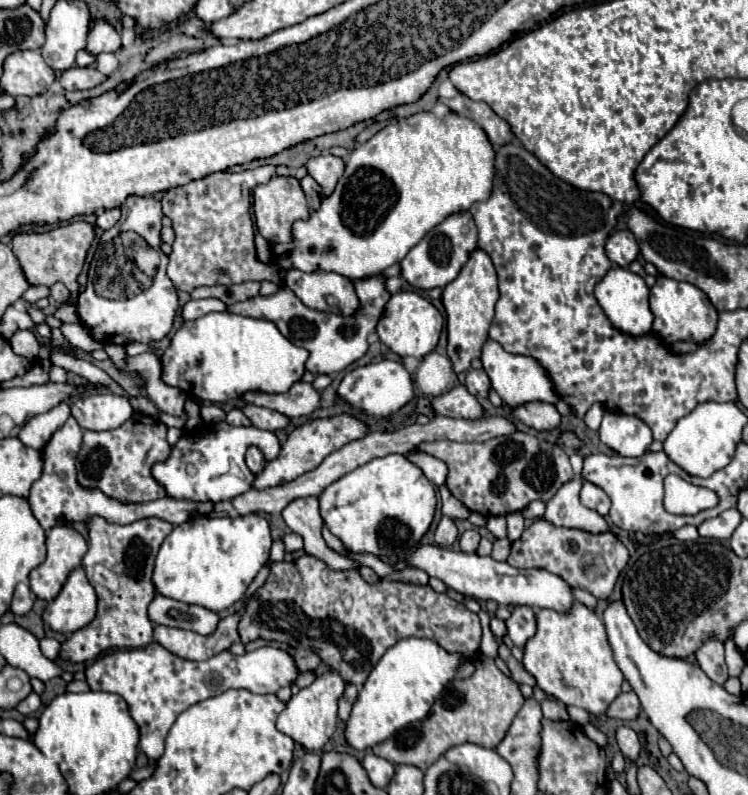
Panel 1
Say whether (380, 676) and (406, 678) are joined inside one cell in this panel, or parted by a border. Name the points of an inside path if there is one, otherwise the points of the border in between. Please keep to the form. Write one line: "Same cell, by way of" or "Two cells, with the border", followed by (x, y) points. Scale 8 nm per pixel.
Same cell, by way of (393, 676)

